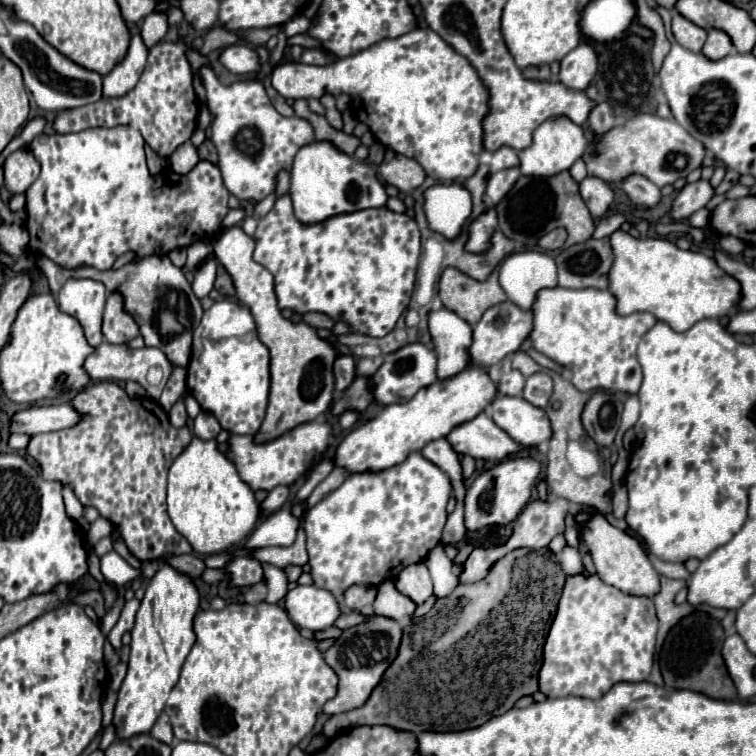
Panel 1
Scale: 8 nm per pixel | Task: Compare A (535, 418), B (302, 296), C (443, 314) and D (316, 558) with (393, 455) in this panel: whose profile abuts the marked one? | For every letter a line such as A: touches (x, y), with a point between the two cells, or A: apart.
A: touches (491, 402)
B: apart
C: touches (454, 374)
D: touches (388, 466)

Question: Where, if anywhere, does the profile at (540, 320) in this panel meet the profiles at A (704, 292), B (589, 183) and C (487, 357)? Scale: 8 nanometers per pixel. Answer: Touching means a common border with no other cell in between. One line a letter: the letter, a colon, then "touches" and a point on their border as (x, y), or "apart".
A: touches (632, 312)
B: apart
C: touches (531, 324)

